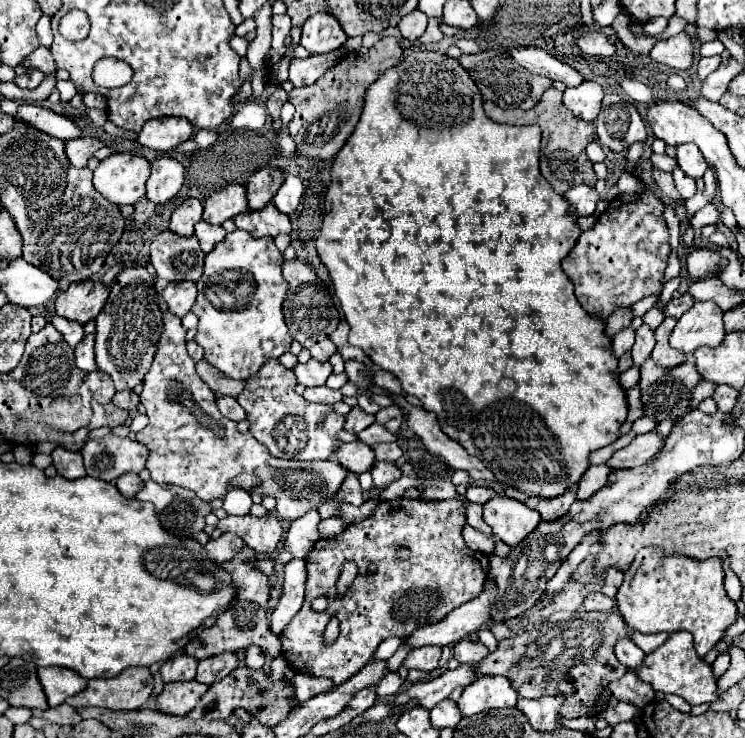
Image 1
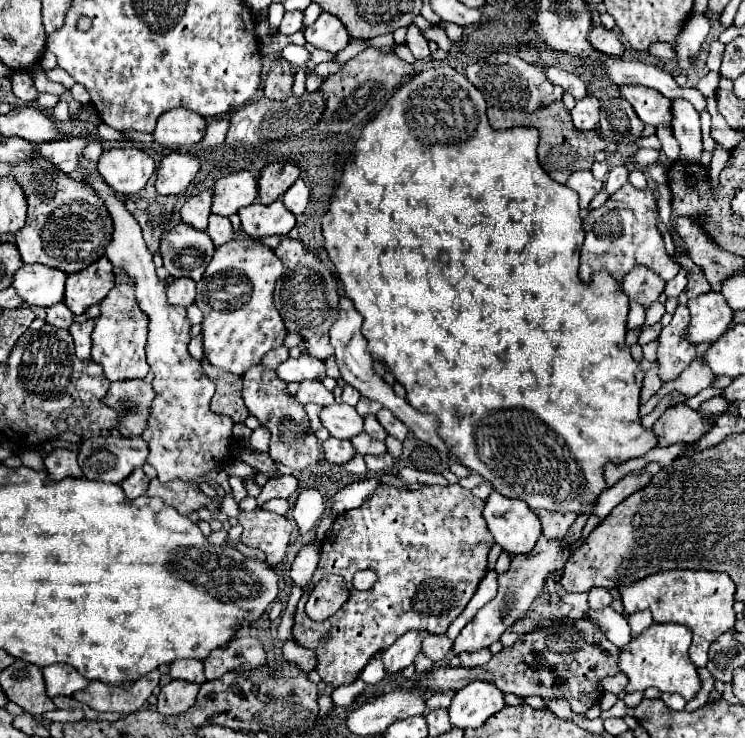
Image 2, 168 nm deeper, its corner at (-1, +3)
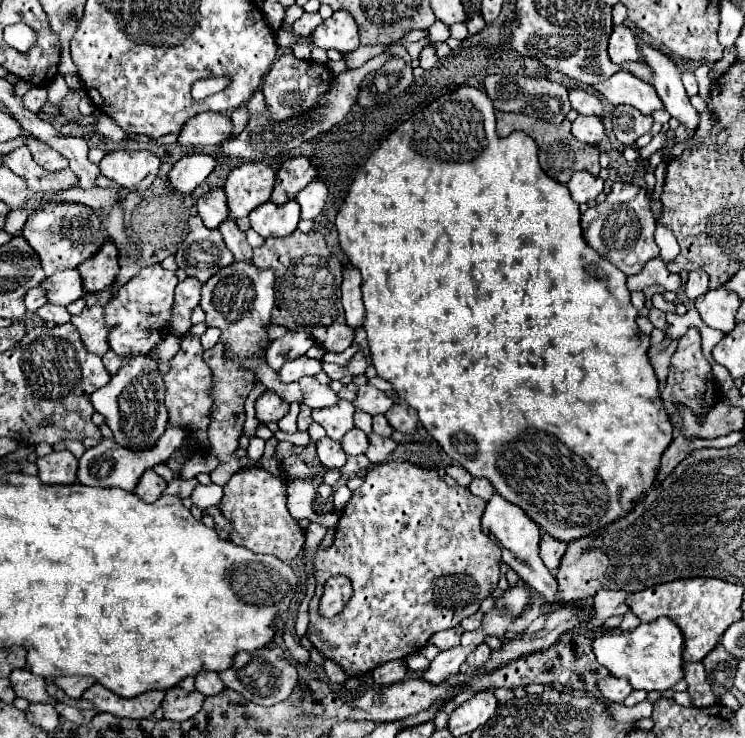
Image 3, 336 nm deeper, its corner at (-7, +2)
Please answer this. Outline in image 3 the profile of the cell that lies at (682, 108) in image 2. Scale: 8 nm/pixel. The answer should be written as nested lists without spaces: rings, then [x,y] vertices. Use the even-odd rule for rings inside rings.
[[[639,40],[637,46],[641,58],[653,70],[653,88],[657,90],[657,96],[661,98],[665,110],[689,130],[695,130],[699,126],[699,114],[689,102],[689,96],[681,82],[681,70],[675,60],[643,40]]]

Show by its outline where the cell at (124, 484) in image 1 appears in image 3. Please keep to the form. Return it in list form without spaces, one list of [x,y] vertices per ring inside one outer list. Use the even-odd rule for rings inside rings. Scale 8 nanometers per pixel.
[[[145,470],[145,474],[141,476],[141,482],[137,484],[137,488],[135,488],[133,492],[135,492],[143,502],[153,504],[157,498],[161,498],[165,486],[167,486],[167,482],[165,482],[161,476],[157,476],[153,470]]]

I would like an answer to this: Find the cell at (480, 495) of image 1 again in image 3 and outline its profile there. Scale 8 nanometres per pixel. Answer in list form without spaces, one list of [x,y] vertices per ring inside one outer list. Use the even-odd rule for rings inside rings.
[[[473,478],[473,482],[467,486],[471,490],[471,494],[483,498],[483,500],[489,500],[493,496],[493,486],[487,478]]]

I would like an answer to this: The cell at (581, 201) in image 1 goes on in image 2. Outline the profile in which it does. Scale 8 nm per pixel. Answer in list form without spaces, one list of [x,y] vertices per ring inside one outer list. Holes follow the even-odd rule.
[[[577,171],[577,173],[573,173],[569,177],[567,187],[571,187],[573,191],[579,193],[579,205],[581,205],[581,209],[587,209],[589,203],[591,203],[591,199],[601,191],[603,183],[597,181],[591,175],[591,171]]]

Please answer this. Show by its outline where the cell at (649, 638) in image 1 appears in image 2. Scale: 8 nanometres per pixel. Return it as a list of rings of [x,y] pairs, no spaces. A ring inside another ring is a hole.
[[[637,611],[635,615],[627,615],[627,621],[631,625],[631,635],[639,637],[645,629],[649,629],[653,625],[653,617],[647,611]]]

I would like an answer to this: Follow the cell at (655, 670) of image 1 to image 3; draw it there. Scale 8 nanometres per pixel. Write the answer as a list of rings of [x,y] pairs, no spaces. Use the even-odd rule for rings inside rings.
[[[661,616],[655,622],[639,624],[625,632],[621,628],[607,630],[593,638],[593,654],[601,666],[605,666],[615,678],[627,678],[633,690],[657,690],[665,692],[683,678],[683,634],[675,622]]]

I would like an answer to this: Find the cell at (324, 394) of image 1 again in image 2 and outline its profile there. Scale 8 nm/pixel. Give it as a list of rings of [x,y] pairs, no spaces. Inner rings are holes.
[[[303,381],[299,385],[299,391],[295,393],[295,397],[301,403],[317,403],[317,405],[323,405],[323,407],[335,403],[335,395],[331,391],[327,391],[323,387],[323,383],[319,383],[319,381]]]

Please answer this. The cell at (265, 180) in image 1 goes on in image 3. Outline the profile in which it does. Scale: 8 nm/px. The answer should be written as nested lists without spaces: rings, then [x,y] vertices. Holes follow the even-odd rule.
[[[305,156],[291,158],[277,172],[275,190],[271,194],[271,200],[275,204],[285,204],[285,202],[293,200],[297,196],[297,192],[303,190],[315,178],[317,178],[317,170],[309,158],[305,158]]]

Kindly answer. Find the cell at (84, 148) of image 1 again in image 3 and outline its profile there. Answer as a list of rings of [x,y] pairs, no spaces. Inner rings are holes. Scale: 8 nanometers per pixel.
[[[25,136],[23,138],[25,146],[31,150],[33,154],[33,160],[43,166],[45,170],[49,172],[57,172],[57,170],[65,170],[69,164],[67,164],[67,158],[63,158],[61,154],[57,154],[51,146],[45,146],[45,142],[33,138],[33,136]]]

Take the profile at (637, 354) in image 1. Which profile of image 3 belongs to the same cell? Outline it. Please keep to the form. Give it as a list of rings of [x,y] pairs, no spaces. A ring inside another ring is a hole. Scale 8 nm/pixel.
[[[651,308],[649,310],[649,322],[653,322],[653,326],[655,328],[659,328],[659,330],[667,330],[667,320],[665,320],[665,312],[661,312],[661,310],[657,310],[657,308]]]

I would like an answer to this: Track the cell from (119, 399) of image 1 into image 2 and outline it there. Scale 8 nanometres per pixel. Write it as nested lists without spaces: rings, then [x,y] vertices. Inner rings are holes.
[[[137,379],[111,383],[107,395],[103,397],[103,403],[123,415],[121,423],[117,425],[117,431],[123,437],[137,437],[143,433],[147,425],[147,415],[153,399],[155,399],[153,387]]]

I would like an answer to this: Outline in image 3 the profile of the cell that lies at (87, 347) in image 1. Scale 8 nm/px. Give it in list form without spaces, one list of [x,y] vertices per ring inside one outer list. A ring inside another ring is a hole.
[[[101,306],[85,308],[79,316],[73,316],[73,318],[71,318],[71,324],[79,330],[81,340],[83,340],[85,348],[87,348],[91,354],[103,356],[103,354],[109,350],[107,328],[105,328],[103,308],[101,308]]]

